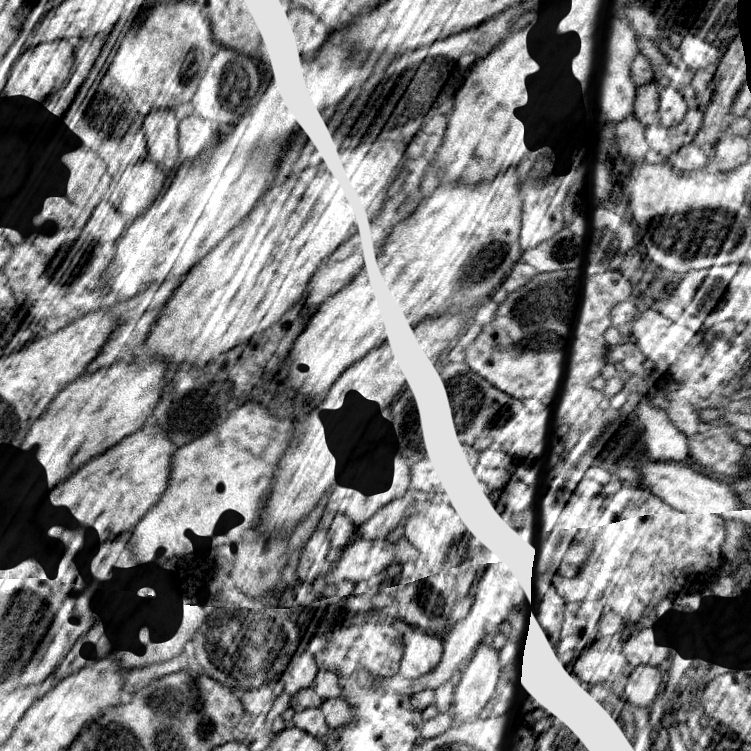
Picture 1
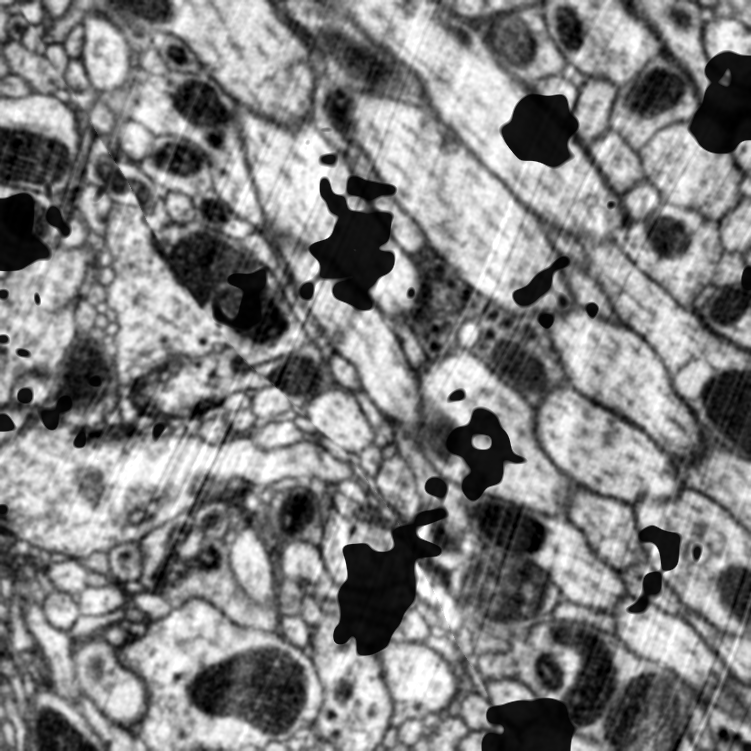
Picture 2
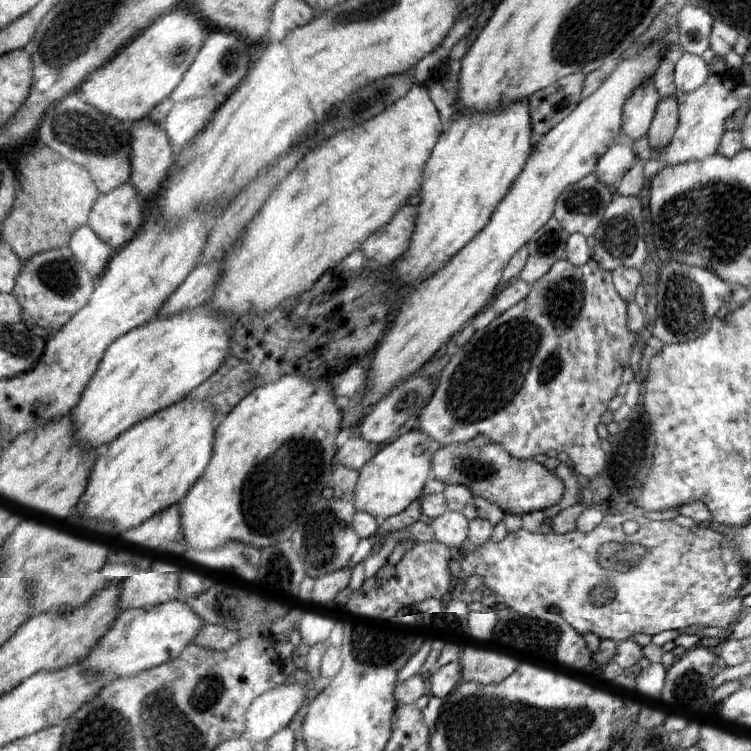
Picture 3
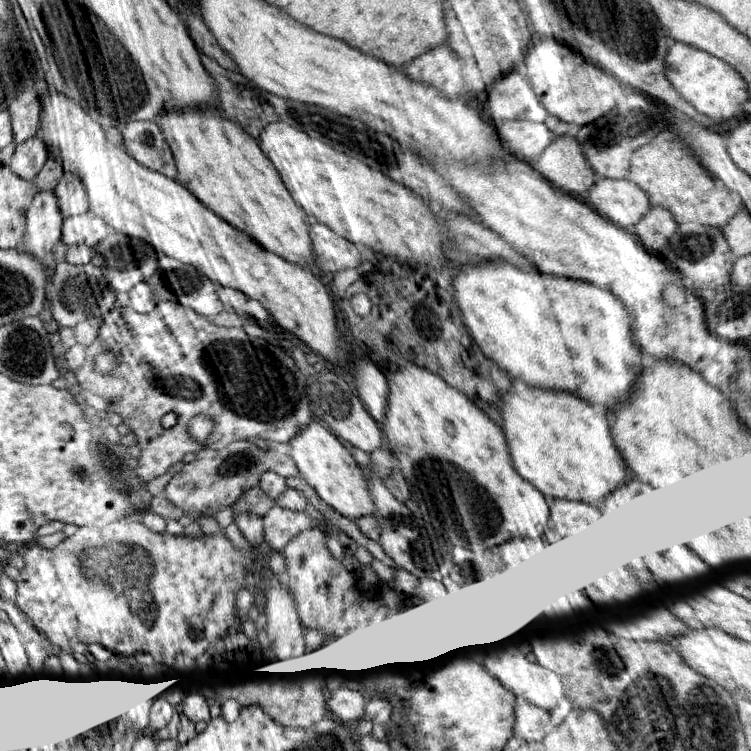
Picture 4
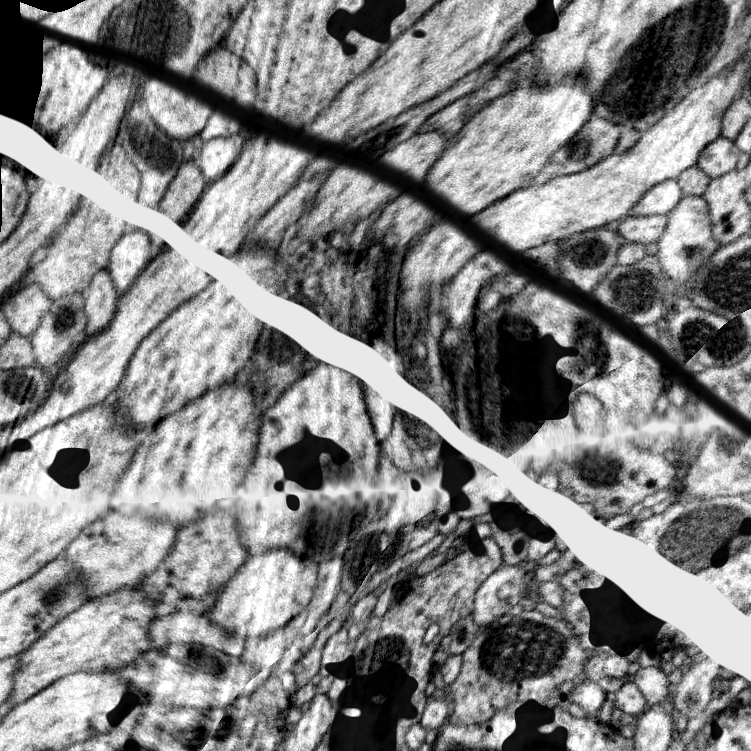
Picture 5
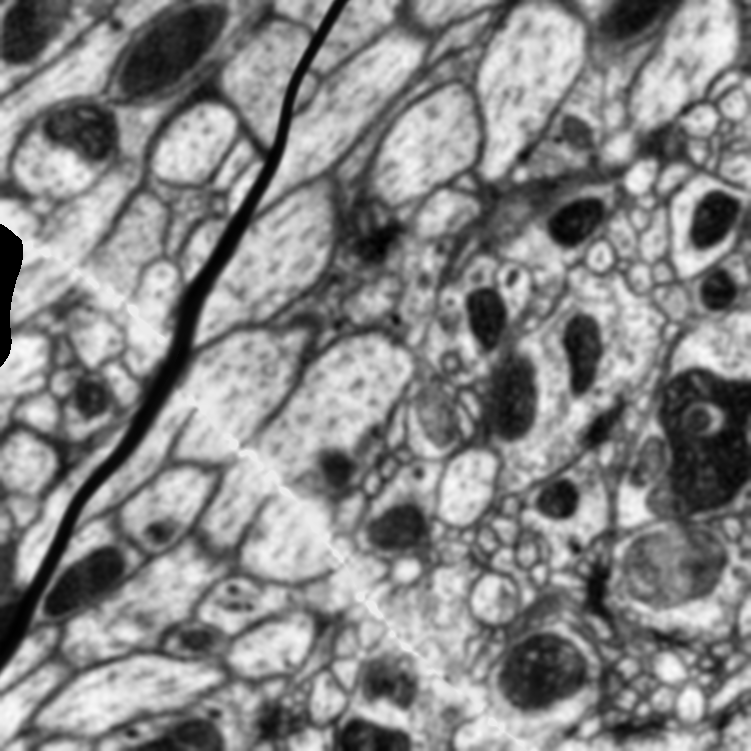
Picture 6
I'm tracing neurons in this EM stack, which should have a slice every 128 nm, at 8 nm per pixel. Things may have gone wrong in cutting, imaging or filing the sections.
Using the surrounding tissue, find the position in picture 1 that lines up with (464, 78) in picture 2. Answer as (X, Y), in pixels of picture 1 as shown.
(273, 126)

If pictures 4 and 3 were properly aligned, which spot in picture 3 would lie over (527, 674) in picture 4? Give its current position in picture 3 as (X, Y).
(282, 692)

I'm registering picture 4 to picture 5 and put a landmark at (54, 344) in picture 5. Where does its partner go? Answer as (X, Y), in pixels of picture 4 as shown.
(707, 270)

